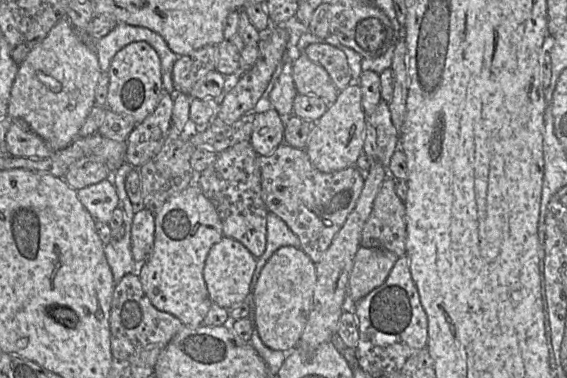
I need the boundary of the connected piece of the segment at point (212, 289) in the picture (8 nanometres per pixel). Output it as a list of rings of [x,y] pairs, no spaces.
[[[224,236],[210,249],[203,276],[213,303],[231,310],[248,300],[257,258],[236,239]]]

